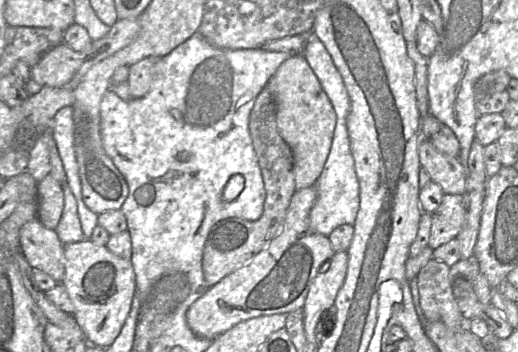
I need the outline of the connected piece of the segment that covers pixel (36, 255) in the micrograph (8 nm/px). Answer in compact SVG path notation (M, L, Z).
M38 219L29 221L20 230L20 246L33 269L39 269L62 283L65 276L64 244L56 230L44 227Z

